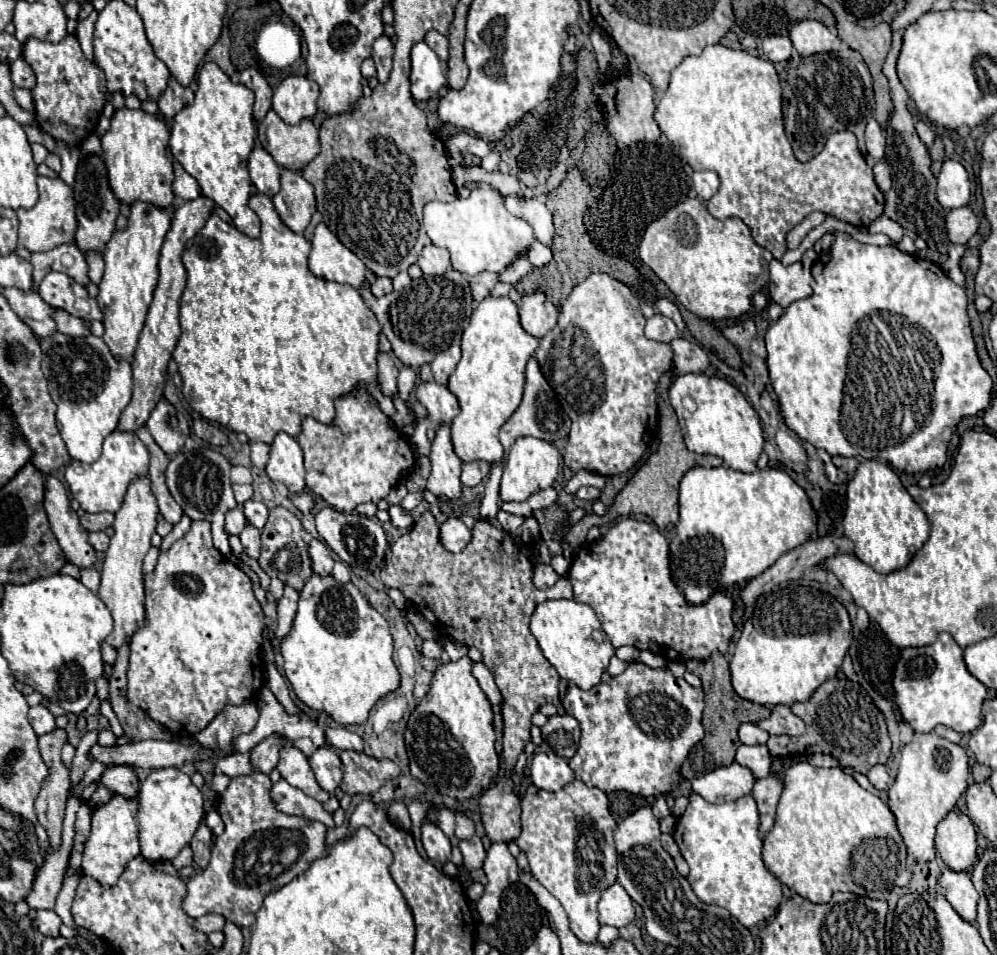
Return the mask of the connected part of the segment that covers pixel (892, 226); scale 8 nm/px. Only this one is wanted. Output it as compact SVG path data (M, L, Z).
M881 215L879 219L875 219L871 225L869 225L869 233L883 233L887 237L891 237L893 241L901 241L903 239L903 229L901 225L897 225L895 221L891 221L889 217Z

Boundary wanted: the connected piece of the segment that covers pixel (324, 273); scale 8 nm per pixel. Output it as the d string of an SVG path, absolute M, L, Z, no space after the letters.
M325 223L315 227L311 239L311 255L309 255L309 269L327 281L347 283L359 289L365 281L365 265L361 259L349 251Z

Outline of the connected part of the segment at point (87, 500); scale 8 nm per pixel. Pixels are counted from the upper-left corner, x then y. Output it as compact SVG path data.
M113 431L105 439L103 453L95 463L71 461L67 465L65 483L69 485L69 491L79 501L83 511L87 511L87 513L103 513L103 511L117 513L123 503L129 481L133 481L141 473L147 473L147 469L149 469L149 451L141 443L141 439L135 433Z

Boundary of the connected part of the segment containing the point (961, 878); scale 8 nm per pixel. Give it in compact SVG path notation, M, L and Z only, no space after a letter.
M945 869L939 877L939 885L943 889L945 899L951 903L951 907L965 919L975 921L975 909L977 909L977 891L971 883L971 877L967 873L957 873L953 869Z

